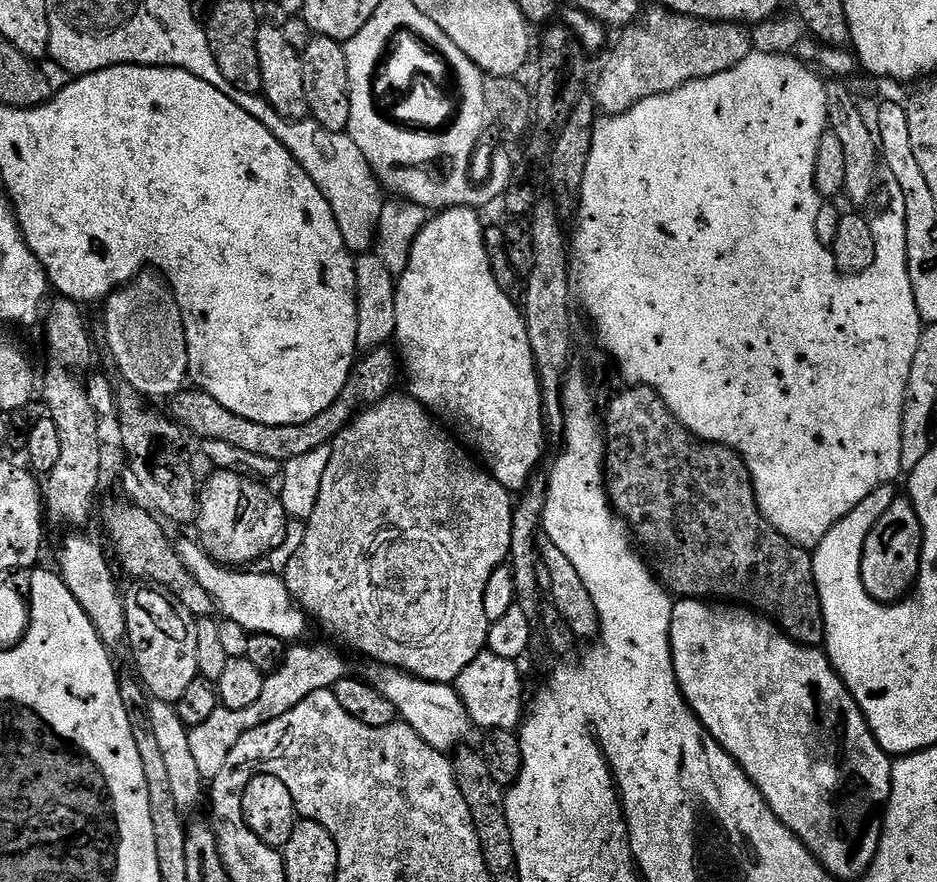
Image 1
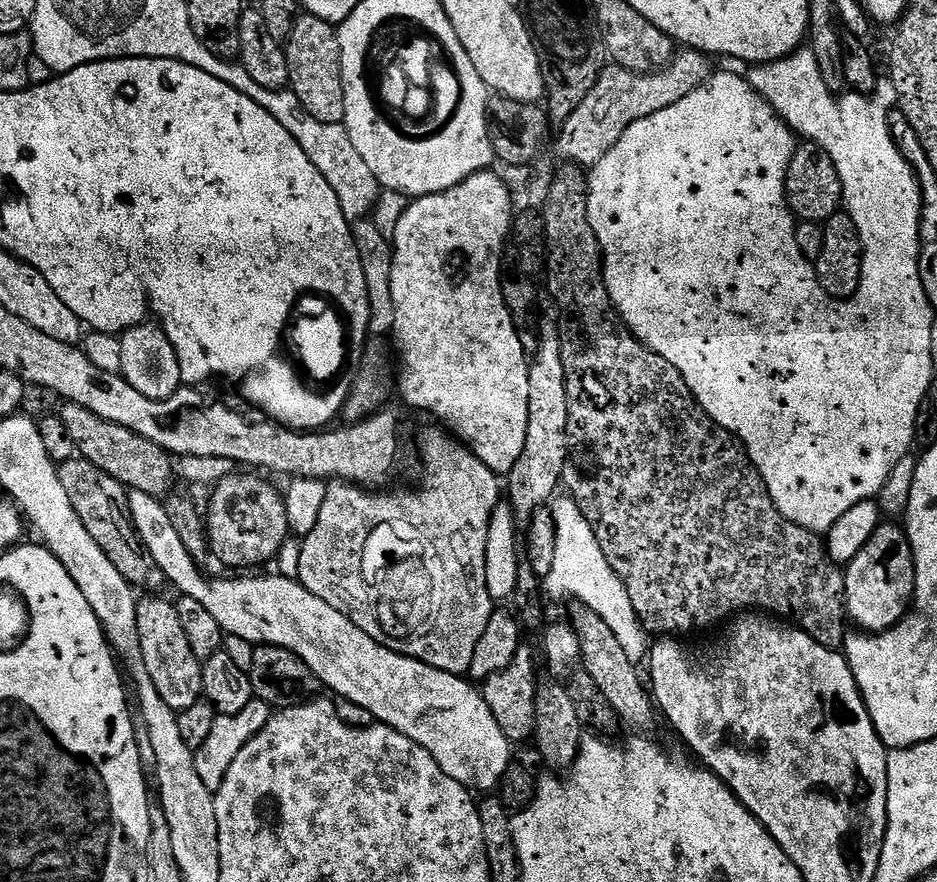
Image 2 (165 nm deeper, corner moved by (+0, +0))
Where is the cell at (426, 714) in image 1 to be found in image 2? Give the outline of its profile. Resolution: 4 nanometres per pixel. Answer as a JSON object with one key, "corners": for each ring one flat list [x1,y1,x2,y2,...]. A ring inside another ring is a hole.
{"corners":[[144,492,127,493,128,498,128,512,132,515,132,524,136,527,136,534,140,537,140,542,144,546,145,552,152,557,152,560,162,570,165,581,169,585,173,584,177,588,177,593,180,596,189,596,195,601,200,602,202,606,210,612,211,617,218,622,218,626,224,634,230,636,237,636,245,639,246,642,252,645,273,644,276,647,284,647,288,651,292,651,305,665,313,672,317,681,321,685,324,684,332,692,337,692,335,695,342,700,349,700,354,702,354,706,362,706,362,710,366,710,372,716,373,721,384,724,388,728,398,730,398,734,406,734,406,738,410,738,418,746,422,746,434,758,434,762,438,762,438,766,442,766,442,770,446,774,450,774,450,778,454,778,454,782,458,782,462,787,471,790,473,793,488,794,488,792,497,787,502,778,502,774,506,774,508,765,513,763,514,756,512,756,513,745,506,738,506,734,502,734,502,728,498,726,498,722,494,722,494,714,490,714,490,706,486,706,481,689,475,683,469,682,463,675,455,676,446,670,438,670,434,666,426,666,426,662,415,660,409,656,398,654,394,650,390,650,386,646,382,646,378,642,374,642,374,638,367,636,362,629,354,622,350,622,350,618,344,613,334,610,334,606,330,606,330,602,322,602,322,598,318,598,314,594,310,594,310,590,306,590,300,585,299,579,291,580,279,574,271,574,272,576,252,576,256,574,244,574,241,580,207,580,205,573,197,567,193,558,186,552,182,541,178,538,177,531,173,529,173,524,167,517,167,510,165,505,161,503,155,496,148,496]]}

